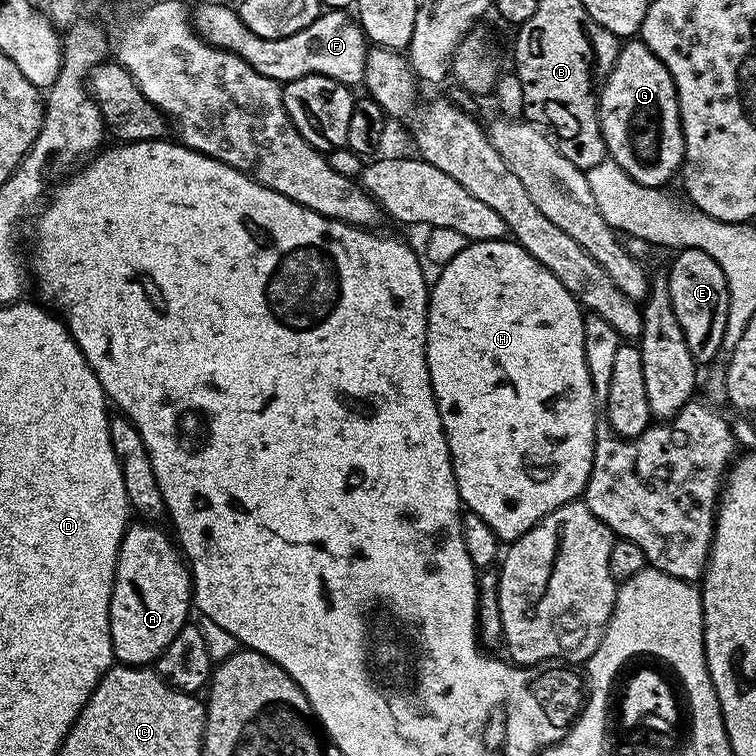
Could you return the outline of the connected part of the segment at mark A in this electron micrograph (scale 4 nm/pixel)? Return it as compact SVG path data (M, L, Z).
M136 522L124 531L108 611L112 654L121 664L151 665L190 620L192 574L173 537L165 532L152 522Z

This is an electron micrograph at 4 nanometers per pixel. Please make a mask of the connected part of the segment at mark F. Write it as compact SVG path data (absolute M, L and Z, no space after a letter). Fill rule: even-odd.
M200 4L194 8L194 27L201 40L207 40L215 48L225 48L246 63L254 66L260 76L277 82L287 82L310 74L322 74L334 78L338 84L356 86L364 79L366 54L370 44L364 29L344 10L328 10L304 30L298 30L286 38L262 38L254 34L240 21L236 10L224 4Z

